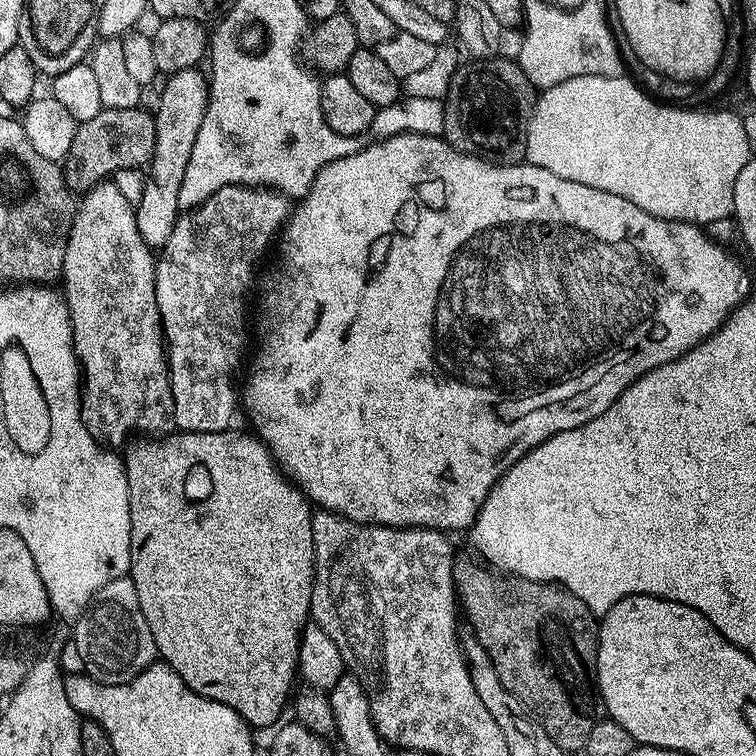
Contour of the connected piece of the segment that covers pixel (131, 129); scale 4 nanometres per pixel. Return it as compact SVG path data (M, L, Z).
M144 106L135 108L104 108L94 118L79 121L74 134L74 146L62 161L68 187L83 194L115 172L130 168L143 169L154 154L156 117Z

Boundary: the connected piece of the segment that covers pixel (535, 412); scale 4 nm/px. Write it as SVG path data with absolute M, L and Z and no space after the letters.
M399 132L399 134L397 134L397 136L385 136L385 137L383 137L383 138L376 138L376 139L373 139L373 141L374 141L374 142L373 142L373 144L368 144L368 143L365 143L365 144L364 144L364 145L363 145L363 146L362 146L362 147L361 147L361 148L360 148L360 149L359 149L359 150L357 150L357 151L356 151L356 152L355 152L355 153L354 153L354 154L350 154L350 155L349 155L349 156L347 156L347 157L346 157L346 158L338 158L338 159L337 159L337 160L335 160L335 161L334 161L334 162L330 162L330 163L329 163L329 164L328 164L328 165L327 165L327 166L325 166L325 167L324 167L324 168L323 168L323 170L322 170L322 171L321 171L321 172L319 172L319 174L318 174L318 175L316 175L316 177L315 177L315 178L314 178L314 182L313 182L313 183L312 183L312 185L311 185L311 186L310 186L310 190L309 190L309 191L308 191L308 193L306 193L306 195L304 195L304 196L303 196L303 198L302 198L302 199L301 199L301 200L300 200L300 201L299 201L299 203L297 203L297 204L300 204L300 205L298 205L298 206L297 206L297 208L296 208L296 205L295 205L295 207L293 207L293 208L292 208L292 209L291 209L291 212L290 212L290 215L289 215L289 217L288 217L288 222L287 222L287 224L285 224L285 225L284 225L284 227L283 227L283 229L282 229L282 231L281 231L281 233L280 233L280 235L279 235L279 237L278 237L278 248L279 248L279 244L280 244L280 257L278 257L278 258L277 258L277 260L276 260L276 269L274 269L274 270L273 270L273 272L272 272L272 277L270 277L270 278L269 278L269 280L268 280L268 285L266 285L266 286L265 286L265 288L264 288L264 293L262 293L262 294L261 294L261 296L260 296L260 337L258 337L258 338L257 338L257 340L256 340L256 337L255 337L255 340L254 340L254 348L255 348L255 344L256 344L256 357L254 357L254 358L253 358L253 360L252 360L252 369L250 369L250 370L249 370L249 372L248 372L248 388L249 388L249 392L248 392L248 412L249 412L249 414L250 414L250 415L252 415L252 425L250 425L250 428L251 428L251 431L252 431L252 432L253 432L253 433L255 433L255 435L257 435L257 436L259 436L259 438L260 438L260 440L261 440L261 442L263 442L263 443L264 443L264 445L265 445L265 446L267 446L267 448L268 448L268 449L270 449L270 451L271 451L271 452L272 452L272 456L273 456L273 458L275 458L275 459L276 459L276 462L277 462L277 464L279 464L279 466L280 466L280 471L281 471L281 472L283 472L283 473L284 473L284 475L285 475L285 476L287 476L287 477L288 477L288 479L289 479L289 480L291 480L291 481L292 481L292 483L293 483L293 484L295 484L295 485L296 485L296 487L297 487L297 488L299 488L299 489L300 489L300 491L301 491L301 492L303 492L303 493L304 493L304 495L305 495L305 496L307 496L307 497L308 497L308 499L309 499L309 501L311 501L311 503L312 503L312 504L313 504L313 505L316 505L316 506L319 506L319 507L320 507L320 508L321 508L321 509L324 509L324 510L327 510L327 511L329 511L329 512L337 512L337 514L339 514L339 515L340 515L340 516L345 516L345 517L346 517L346 518L347 518L347 520L353 520L353 521L354 521L354 522L358 522L358 523L359 523L359 524L381 524L381 525L382 525L382 526L390 526L390 527L391 527L391 528L434 528L434 529L437 529L437 530L449 530L449 529L448 529L448 528L464 528L464 530L468 530L468 529L471 529L471 527L472 527L472 524L473 524L473 523L474 523L474 522L475 522L475 520L476 520L476 516L477 516L477 515L478 515L478 514L479 514L479 513L480 513L480 508L481 508L481 507L482 507L482 505L483 505L483 504L484 504L484 503L485 503L485 502L486 502L486 498L487 498L487 497L488 497L488 495L489 495L489 494L490 494L490 490L491 490L491 489L492 489L492 487L494 487L494 486L495 486L495 484L496 484L496 483L498 483L498 482L499 482L499 481L500 481L500 479L501 479L501 478L502 478L502 474L503 474L503 473L504 473L504 472L505 472L505 471L506 471L506 470L510 470L510 466L514 466L514 462L518 462L518 461L519 461L519 460L521 460L521 459L522 459L522 457L523 457L523 456L524 456L524 455L525 455L525 454L527 454L527 453L528 453L528 452L529 452L529 451L530 451L530 450L534 450L534 449L535 449L535 448L536 448L536 447L537 447L537 446L539 446L539 445L540 445L540 444L541 444L541 443L542 443L542 442L546 442L546 441L547 441L547 440L549 440L549 439L550 439L550 437L552 437L552 436L553 436L553 435L554 435L554 434L558 434L558 433L559 433L559 432L565 432L565 431L566 431L566 430L574 430L574 429L575 429L575 428L577 428L577 427L578 427L578 426L582 426L582 425L583 425L583 424L585 424L585 423L586 423L586 422L590 422L590 421L591 421L591 420L593 420L593 419L594 419L594 418L598 418L598 414L602 414L602 413L603 413L603 412L604 412L604 411L606 411L606 410L607 410L607 409L608 409L608 408L609 408L609 406L611 406L611 405L612 405L612 404L613 404L613 403L614 403L614 401L616 401L616 400L617 400L617 398L618 398L618 397L620 397L620 395L622 395L622 394L623 394L623 393L624 393L624 392L625 392L625 390L627 390L627 388L628 388L628 387L629 387L629 386L630 386L630 385L631 385L631 384L633 384L633 383L634 383L634 382L635 382L635 381L636 381L636 380L637 380L637 378L638 378L638 377L639 377L639 376L644 376L644 375L646 375L646 373L647 373L647 372L649 372L649 371L650 371L650 370L652 370L652 369L654 369L654 368L657 368L657 367L658 367L658 366L662 366L662 365L663 365L663 364L665 364L665 363L666 363L666 362L670 362L670 361L671 361L671 360L676 360L676 359L677 359L677 358L678 358L678 357L680 357L680 356L685 356L685 355L686 355L686 354L687 354L687 353L688 353L688 352L689 352L689 351L690 351L690 349L692 349L692 348L693 348L693 346L694 346L694 345L695 345L695 344L699 344L699 343L700 343L700 341L702 341L702 340L706 340L706 339L708 339L708 337L710 337L710 336L712 336L712 335L713 335L713 334L715 334L715 332L716 332L716 331L717 331L717 330L719 330L719 329L720 329L720 328L721 328L721 327L722 327L722 325L724 325L724 323L725 323L725 322L726 322L726 321L728 321L728 318L729 318L729 316L731 316L731 315L732 315L732 312L733 312L733 310L734 310L734 309L735 309L735 308L738 308L738 307L740 307L740 305L741 305L741 303L742 303L742 301L743 301L743 300L745 300L745 298L746 298L746 297L748 297L748 293L749 293L749 292L751 292L751 291L753 291L753 288L754 288L754 284L752 284L752 280L751 280L751 278L750 278L750 277L748 277L748 272L747 272L747 270L746 270L746 269L744 269L744 268L743 268L743 266L742 266L742 265L740 265L740 264L739 264L739 262L738 262L738 261L736 261L736 260L735 260L735 258L734 258L734 257L732 257L732 256L731 256L731 254L730 254L730 253L728 253L728 252L727 252L727 250L726 250L726 249L724 249L724 248L727 248L727 247L725 247L725 245L724 245L724 244L723 244L723 243L720 243L720 242L717 242L717 241L715 241L715 240L713 240L713 239L712 239L712 237L711 237L711 235L709 235L709 233L708 233L708 232L707 232L707 231L705 231L705 229L704 229L704 228L703 228L703 227L701 227L701 225L699 225L699 224L687 224L687 223L686 223L686 222L682 222L682 221L681 221L681 220L663 220L663 219L662 219L662 218L658 218L658 217L657 217L657 216L655 216L655 215L654 215L654 214L650 214L650 213L649 213L649 212L647 212L647 211L646 211L646 210L642 210L642 209L641 209L641 208L639 208L639 207L638 207L638 206L634 206L634 202L630 202L630 201L629 201L629 200L627 200L627 199L626 199L626 198L622 198L622 197L621 197L621 196L619 196L619 195L618 195L618 194L610 194L610 193L609 193L609 192L607 192L607 191L606 191L606 190L598 190L598 189L597 189L597 188L595 188L595 187L594 187L594 186L582 186L582 182L570 182L570 181L569 181L569 180L567 180L567 179L566 179L566 178L558 178L558 174L550 174L550 170L542 170L542 166L534 166L534 165L533 165L533 164L529 164L529 163L527 163L527 162L521 162L521 163L518 163L518 164L491 164L491 163L490 163L490 162L489 162L489 160L484 160L484 159L483 159L483 158L482 158L482 157L481 157L481 156L471 156L471 155L470 155L470 154L466 154L466 153L465 153L465 152L459 152L459 151L458 151L458 150L454 150L454 146L450 146L450 145L449 145L449 144L448 144L448 141L447 141L447 140L445 140L445 139L443 139L443 138L441 138L441 137L440 137L440 136L423 136L423 135L422 135L422 134L414 134L414 133L413 133L413 132Z

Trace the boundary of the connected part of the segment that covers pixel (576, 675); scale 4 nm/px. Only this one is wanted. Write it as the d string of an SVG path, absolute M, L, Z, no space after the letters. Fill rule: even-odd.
M457 555L452 561L452 583L456 585L463 619L465 616L472 627L469 628L471 635L476 636L490 654L490 662L494 670L498 670L502 686L506 686L510 694L517 696L534 713L544 725L546 734L550 734L550 738L554 738L562 750L570 754L579 753L586 738L590 738L590 730L594 730L602 716L600 686L596 683L598 617L588 609L586 602L582 602L582 598L570 594L570 590L559 584L538 584L534 580L519 578L511 580L493 574L486 570L483 563L472 560Z

